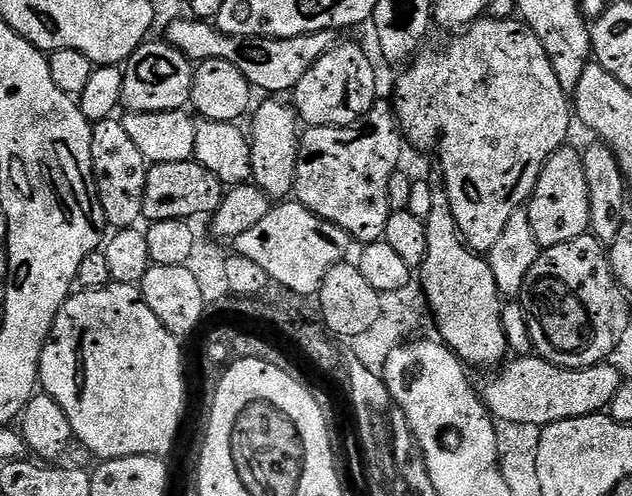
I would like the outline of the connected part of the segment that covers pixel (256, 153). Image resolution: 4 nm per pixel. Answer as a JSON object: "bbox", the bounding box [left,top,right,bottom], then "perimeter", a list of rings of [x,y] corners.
{"bbox":[251,100,301,196],"perimeter":[[[265,100],[261,107],[254,109],[251,114],[253,118],[253,130],[251,129],[251,168],[253,169],[252,181],[270,196],[276,194],[285,194],[281,196],[289,196],[293,194],[293,185],[295,184],[295,168],[297,167],[297,153],[301,147],[301,134],[299,127],[299,119],[296,110],[285,100]]]}

